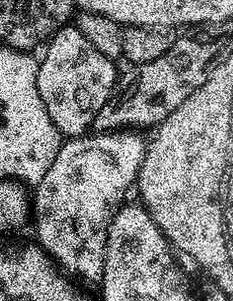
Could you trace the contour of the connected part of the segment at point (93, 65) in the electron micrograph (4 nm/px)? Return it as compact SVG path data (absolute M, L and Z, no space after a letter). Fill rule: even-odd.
M75 25L63 27L48 40L43 48L44 56L38 59L38 97L50 113L50 121L60 131L61 136L75 137L89 134L98 113L112 100L118 87L117 64L107 59ZM45 50L45 51L44 51Z

